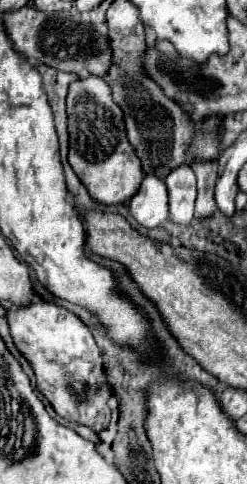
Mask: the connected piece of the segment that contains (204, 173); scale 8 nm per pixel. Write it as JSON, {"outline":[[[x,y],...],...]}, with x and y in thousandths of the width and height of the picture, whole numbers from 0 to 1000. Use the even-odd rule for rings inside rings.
{"outline":[[[883,329],[866,333],[785,333],[785,357],[802,370],[802,411],[794,411],[794,448],[850,448],[874,432],[866,419],[866,382],[883,370]]]}

